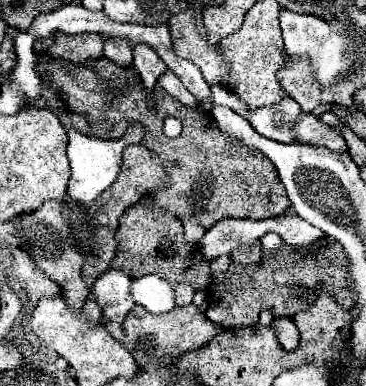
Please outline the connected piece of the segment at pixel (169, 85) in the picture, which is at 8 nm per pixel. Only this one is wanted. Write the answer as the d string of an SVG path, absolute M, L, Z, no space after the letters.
M166 71L159 79L161 87L173 95L175 99L179 99L183 105L189 105L189 107L197 107L197 99L185 89L185 85L181 83L181 79L177 77L172 71Z

